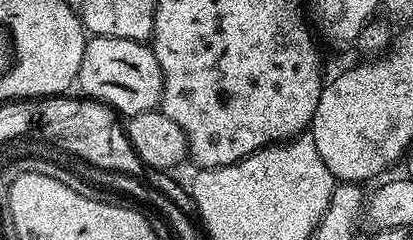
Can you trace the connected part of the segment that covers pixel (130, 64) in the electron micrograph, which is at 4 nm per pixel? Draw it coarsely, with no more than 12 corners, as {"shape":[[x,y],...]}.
{"shape":[[92,37],[77,86],[123,116],[163,101],[147,42]]}

